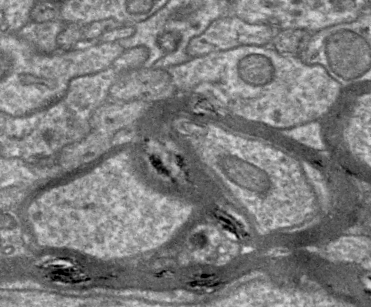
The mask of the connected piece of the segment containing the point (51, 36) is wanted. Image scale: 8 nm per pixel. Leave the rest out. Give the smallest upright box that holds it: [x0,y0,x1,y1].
[17,18,65,54]

